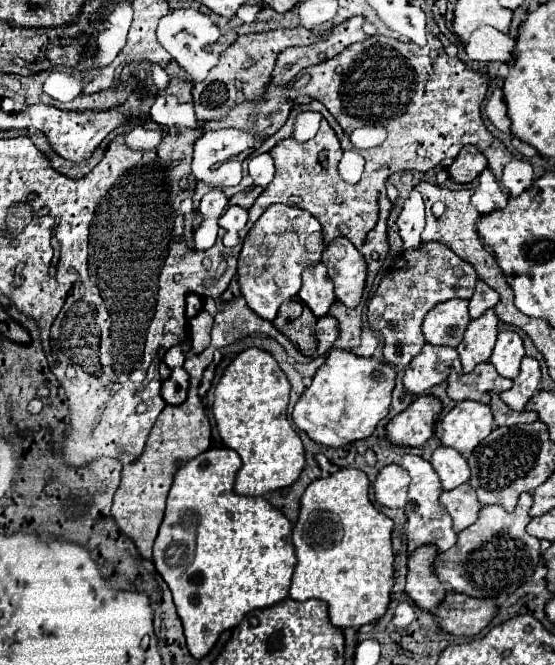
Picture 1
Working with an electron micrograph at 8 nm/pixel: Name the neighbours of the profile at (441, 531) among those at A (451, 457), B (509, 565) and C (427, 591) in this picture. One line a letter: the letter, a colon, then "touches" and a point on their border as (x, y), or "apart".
A: touches (437, 475)
B: touches (451, 546)
C: touches (430, 544)

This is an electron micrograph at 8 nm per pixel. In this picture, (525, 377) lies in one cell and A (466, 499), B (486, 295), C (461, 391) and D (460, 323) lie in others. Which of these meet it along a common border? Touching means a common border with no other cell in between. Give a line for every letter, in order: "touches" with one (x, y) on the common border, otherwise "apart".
A: apart
B: apart
C: touches (507, 389)
D: apart

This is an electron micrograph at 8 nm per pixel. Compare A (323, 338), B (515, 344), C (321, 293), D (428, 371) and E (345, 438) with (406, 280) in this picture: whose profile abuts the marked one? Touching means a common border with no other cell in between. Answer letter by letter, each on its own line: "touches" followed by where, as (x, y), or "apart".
A: apart
B: apart
C: apart
D: touches (414, 357)
E: touches (392, 364)

